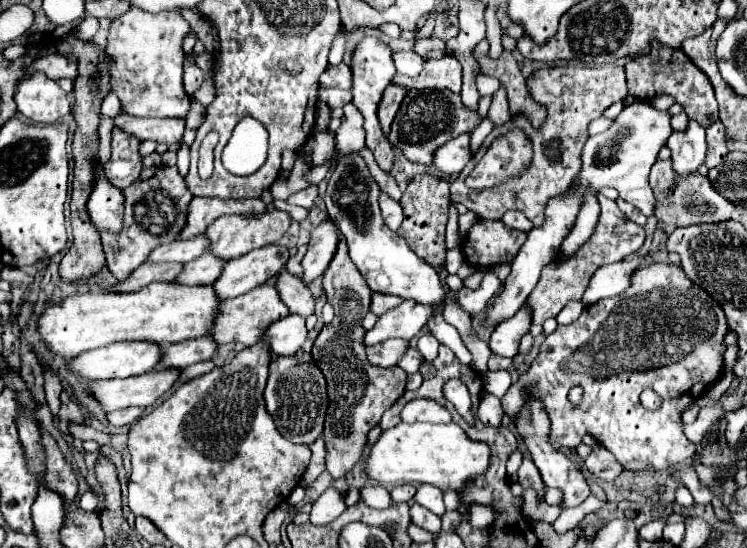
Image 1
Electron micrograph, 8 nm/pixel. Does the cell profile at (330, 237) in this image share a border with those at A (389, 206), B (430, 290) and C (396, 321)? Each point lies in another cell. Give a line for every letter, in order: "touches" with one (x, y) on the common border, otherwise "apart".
A: apart
B: touches (336, 222)
C: apart

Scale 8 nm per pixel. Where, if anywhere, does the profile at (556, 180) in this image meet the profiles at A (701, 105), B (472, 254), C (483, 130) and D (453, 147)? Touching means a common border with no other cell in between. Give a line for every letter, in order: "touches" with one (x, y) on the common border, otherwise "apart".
A: touches (625, 79)
B: touches (490, 219)
C: touches (483, 140)
D: touches (467, 163)

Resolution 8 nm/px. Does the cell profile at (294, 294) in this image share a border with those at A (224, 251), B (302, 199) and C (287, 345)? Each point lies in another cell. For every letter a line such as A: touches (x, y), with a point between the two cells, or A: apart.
A: apart
B: apart
C: touches (297, 315)

